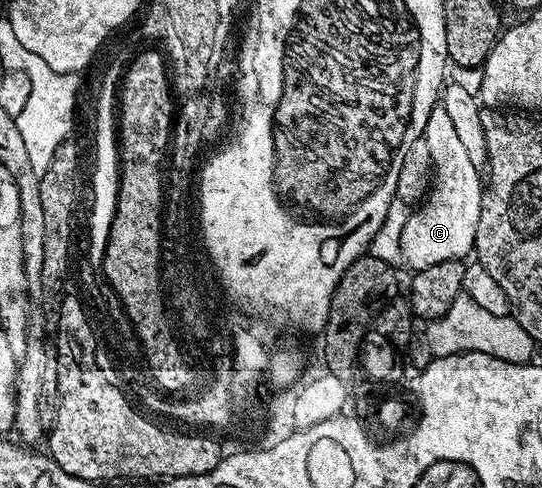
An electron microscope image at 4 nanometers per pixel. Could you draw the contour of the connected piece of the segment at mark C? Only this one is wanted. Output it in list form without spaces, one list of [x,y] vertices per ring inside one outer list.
[[[442,104],[430,110],[424,138],[431,152],[432,184],[426,198],[415,208],[417,210],[402,223],[400,236],[402,261],[409,264],[412,271],[424,270],[433,264],[458,261],[472,253],[485,189],[479,167],[473,164],[468,149],[462,146],[449,112],[445,111]]]

